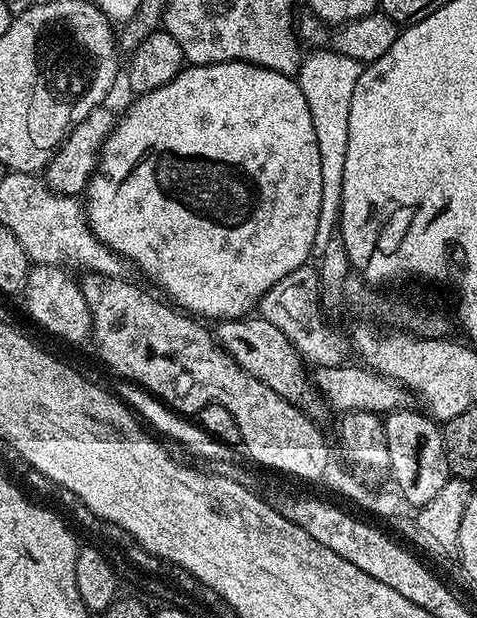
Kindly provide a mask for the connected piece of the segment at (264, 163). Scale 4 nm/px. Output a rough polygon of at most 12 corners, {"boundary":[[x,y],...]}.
{"boundary":[[296,78],[136,96],[89,228],[178,308],[240,319],[315,251]]}

